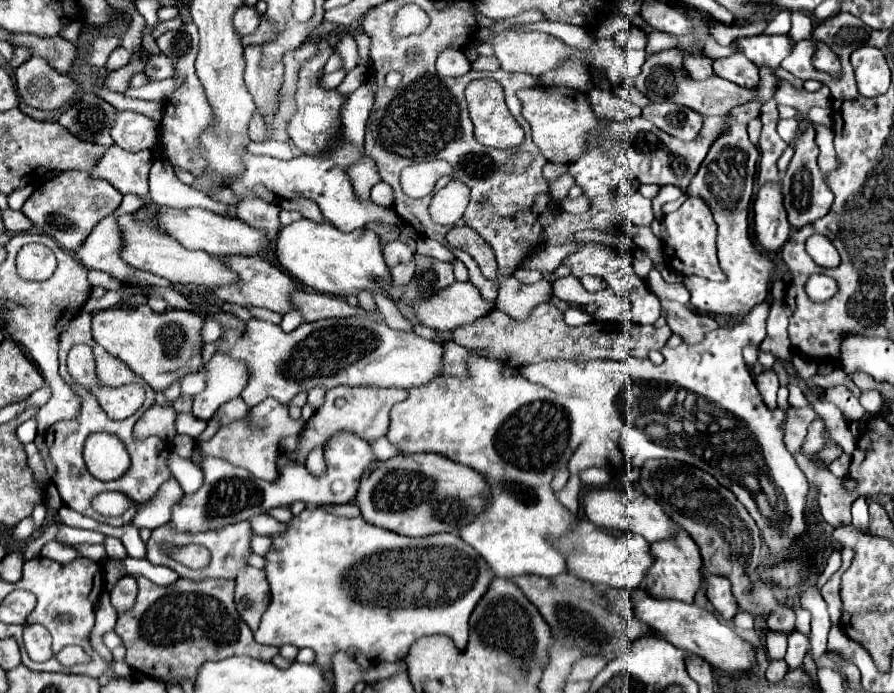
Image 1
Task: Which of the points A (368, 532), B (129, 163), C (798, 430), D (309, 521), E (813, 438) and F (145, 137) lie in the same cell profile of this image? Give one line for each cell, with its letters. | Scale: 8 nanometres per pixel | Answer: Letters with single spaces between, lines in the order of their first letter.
A D
B
C
E
F

